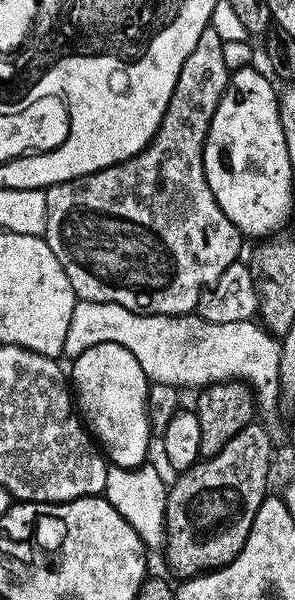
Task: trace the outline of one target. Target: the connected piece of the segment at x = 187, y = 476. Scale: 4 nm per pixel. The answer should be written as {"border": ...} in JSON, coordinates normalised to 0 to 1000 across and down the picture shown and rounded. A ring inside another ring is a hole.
{"border":[[[854,703],[844,710],[831,710],[831,717],[817,717],[817,723],[790,723],[790,730],[776,730],[776,737],[763,737],[763,743],[749,743],[749,750],[729,760],[705,760],[678,765],[647,780],[637,780],[631,787],[603,788],[590,795],[586,805],[597,807],[600,817],[573,817],[586,823],[586,837],[566,837],[566,840],[586,840],[586,843],[627,843],[627,853],[634,867],[620,867],[620,873],[634,880],[647,880],[647,887],[600,887],[586,893],[566,893],[566,897],[586,897],[586,903],[566,903],[559,908],[559,933],[586,933],[586,943],[576,952],[607,957],[614,963],[644,963],[671,960],[695,953],[722,953],[736,947],[759,947],[776,937],[790,937],[790,930],[803,930],[803,923],[831,910],[831,897],[844,897],[844,883],[858,877],[858,863],[871,857],[871,850],[885,843],[885,837],[905,832],[912,825],[912,815],[905,815],[905,792],[919,787],[919,727],[898,715],[878,708],[878,703]]]}

